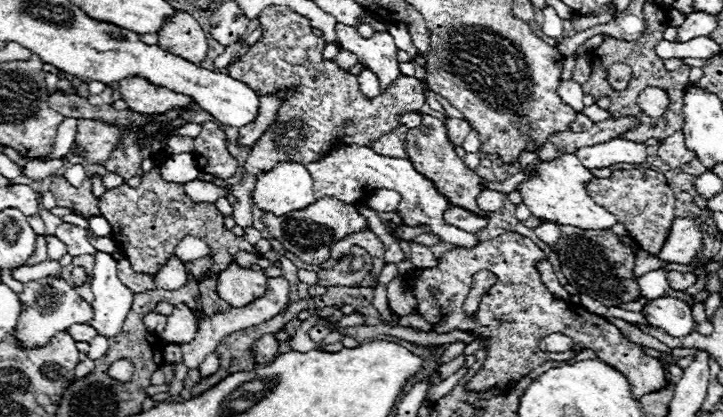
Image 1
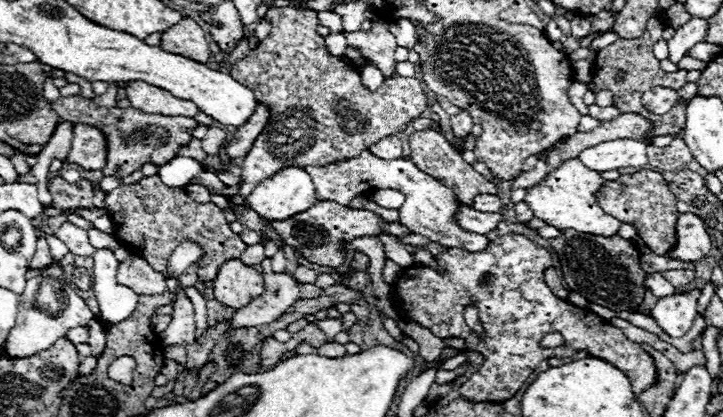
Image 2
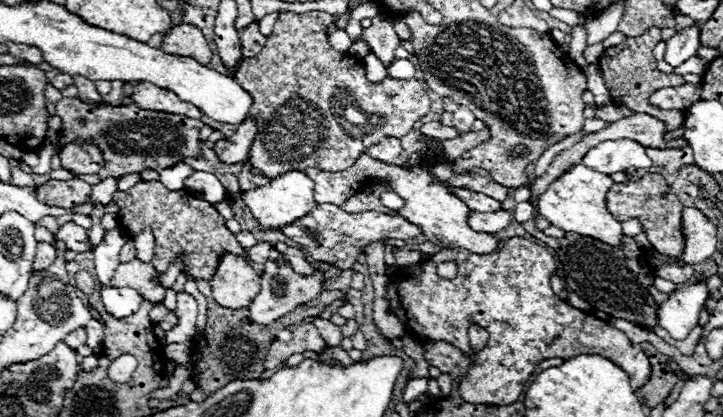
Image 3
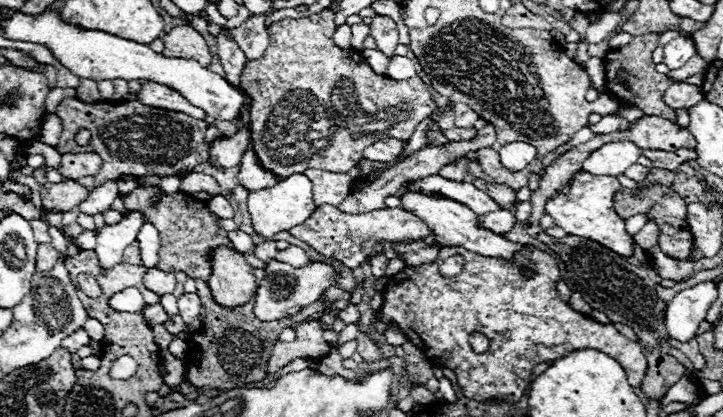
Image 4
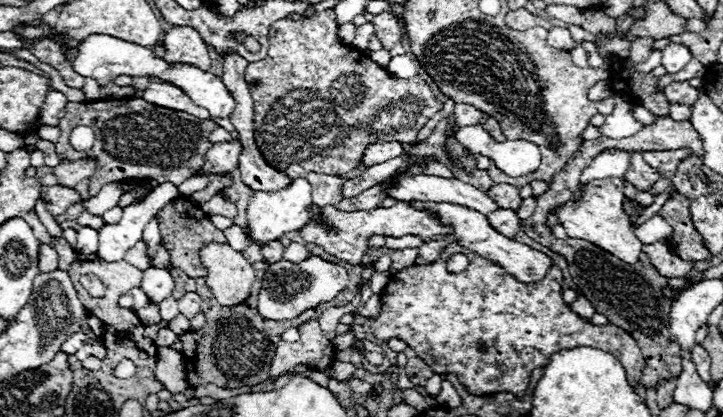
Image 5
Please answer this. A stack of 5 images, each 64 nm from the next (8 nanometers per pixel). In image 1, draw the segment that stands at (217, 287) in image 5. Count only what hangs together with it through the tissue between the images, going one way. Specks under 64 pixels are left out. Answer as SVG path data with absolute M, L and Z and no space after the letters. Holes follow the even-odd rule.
M236 262L228 264L226 270L218 274L216 294L222 296L232 308L240 308L260 298L266 292L266 276L264 272L242 268Z

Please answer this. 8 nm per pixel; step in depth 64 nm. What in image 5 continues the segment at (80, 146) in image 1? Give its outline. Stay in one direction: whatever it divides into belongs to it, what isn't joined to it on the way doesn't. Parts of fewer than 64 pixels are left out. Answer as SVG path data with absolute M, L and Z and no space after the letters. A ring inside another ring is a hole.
M82 160L82 162L74 162L74 164L62 162L56 168L52 168L52 174L56 176L58 184L76 188L78 182L82 182L84 178L90 178L94 174L94 168L96 168L94 160Z

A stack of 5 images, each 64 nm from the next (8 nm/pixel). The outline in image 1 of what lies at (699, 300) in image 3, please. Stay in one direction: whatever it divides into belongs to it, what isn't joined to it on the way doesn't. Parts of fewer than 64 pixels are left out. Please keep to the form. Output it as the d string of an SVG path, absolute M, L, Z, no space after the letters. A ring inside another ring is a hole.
M656 298L644 308L646 318L674 338L688 336L694 330L692 304L680 298Z

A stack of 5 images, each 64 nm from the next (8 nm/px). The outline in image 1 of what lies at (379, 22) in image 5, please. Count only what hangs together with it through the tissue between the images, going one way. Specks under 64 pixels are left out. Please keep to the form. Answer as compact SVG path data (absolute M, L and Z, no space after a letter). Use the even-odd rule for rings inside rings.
M338 24L336 36L342 40L342 46L346 50L354 52L358 60L362 60L364 68L370 68L378 76L380 88L386 88L398 76L402 76L396 60L398 48L388 32L374 32L370 38L362 38L354 28Z

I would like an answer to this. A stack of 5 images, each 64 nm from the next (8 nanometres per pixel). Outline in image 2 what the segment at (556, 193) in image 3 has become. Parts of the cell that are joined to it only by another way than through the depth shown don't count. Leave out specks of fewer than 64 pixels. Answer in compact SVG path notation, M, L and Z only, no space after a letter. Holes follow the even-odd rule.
M570 160L562 164L562 168L546 176L542 184L528 188L524 202L532 208L536 218L544 220L550 226L556 226L560 230L572 228L582 234L596 234L596 236L610 238L618 234L620 222L614 216L606 214L596 202L596 192L602 188L602 184L604 184L604 178L600 176L600 172L586 168L580 160Z

